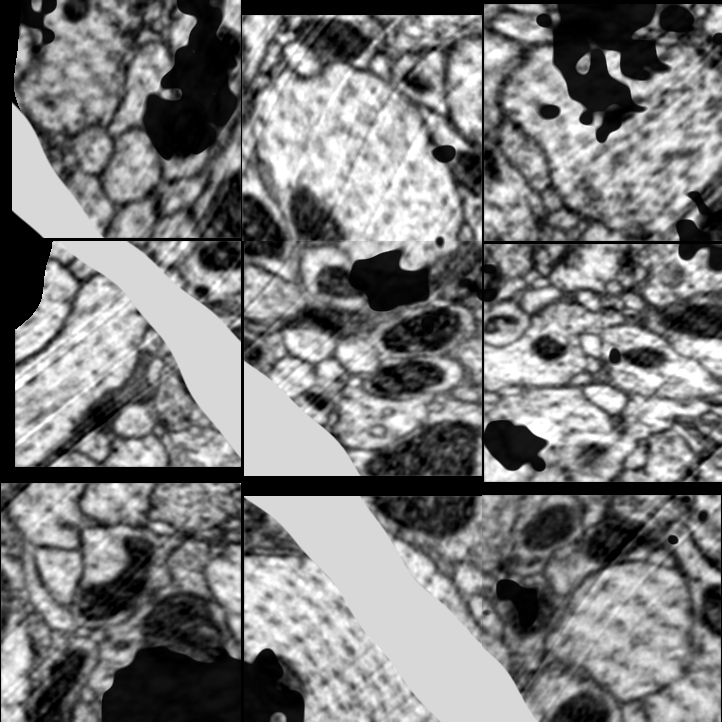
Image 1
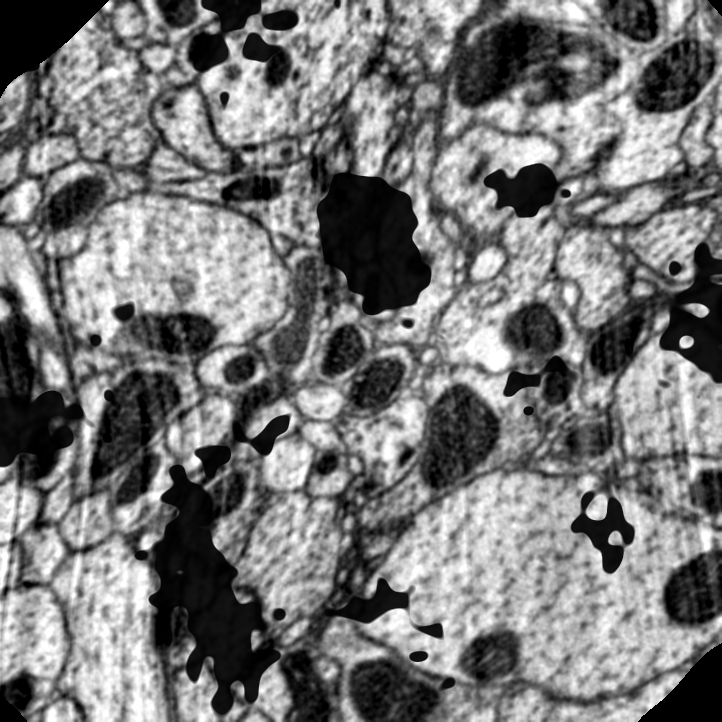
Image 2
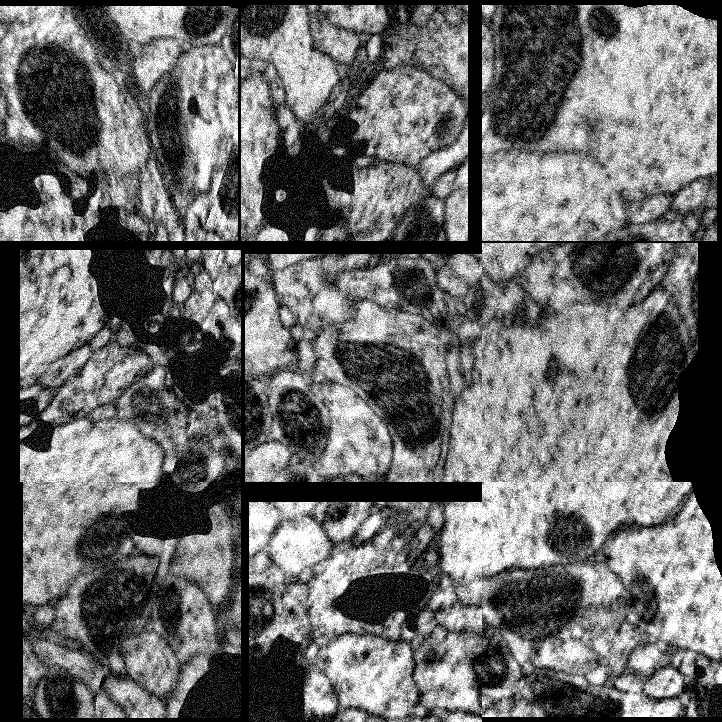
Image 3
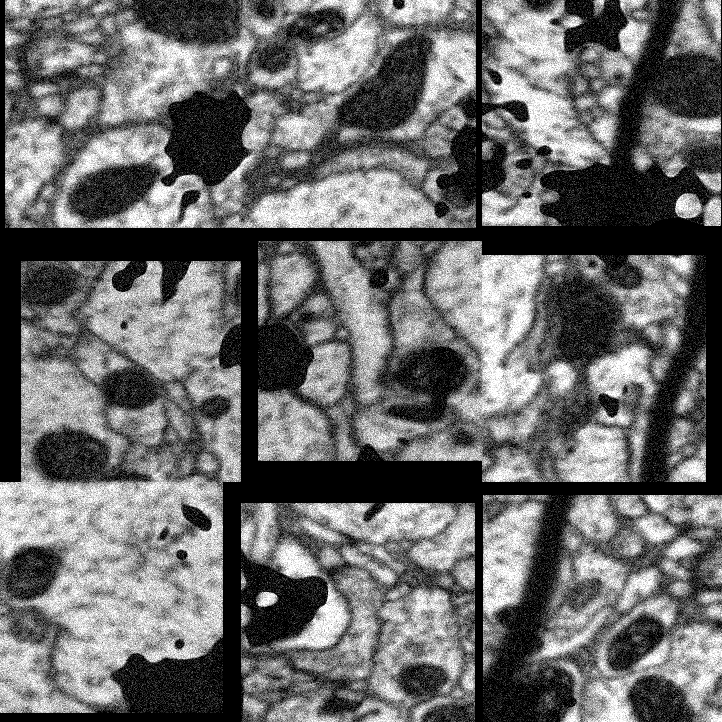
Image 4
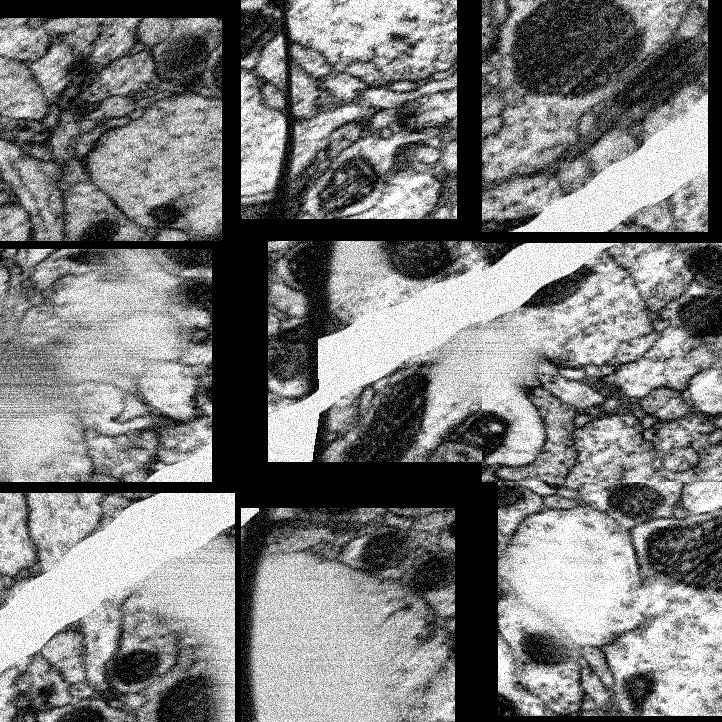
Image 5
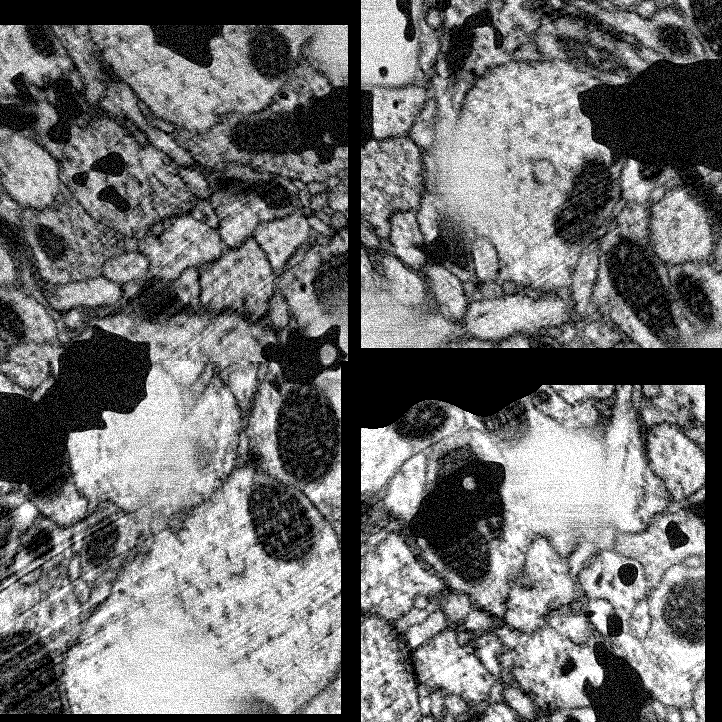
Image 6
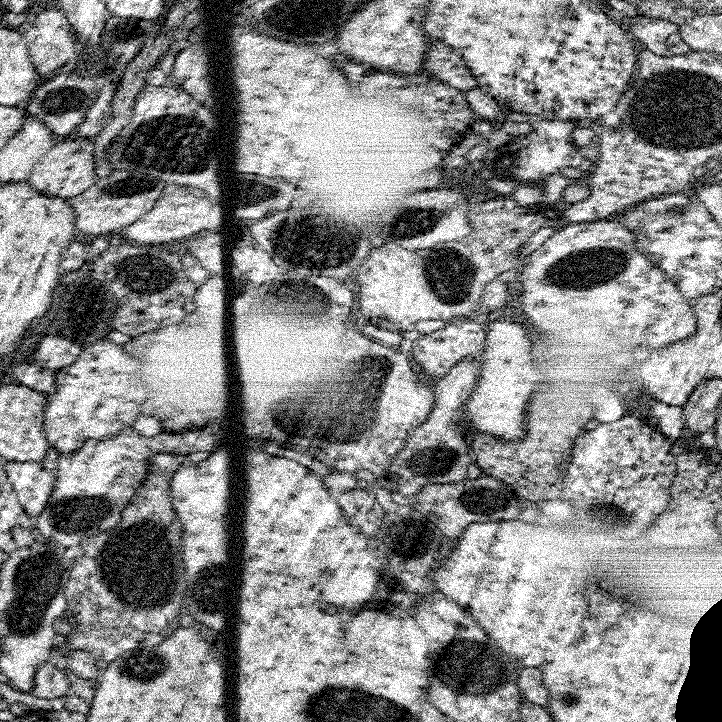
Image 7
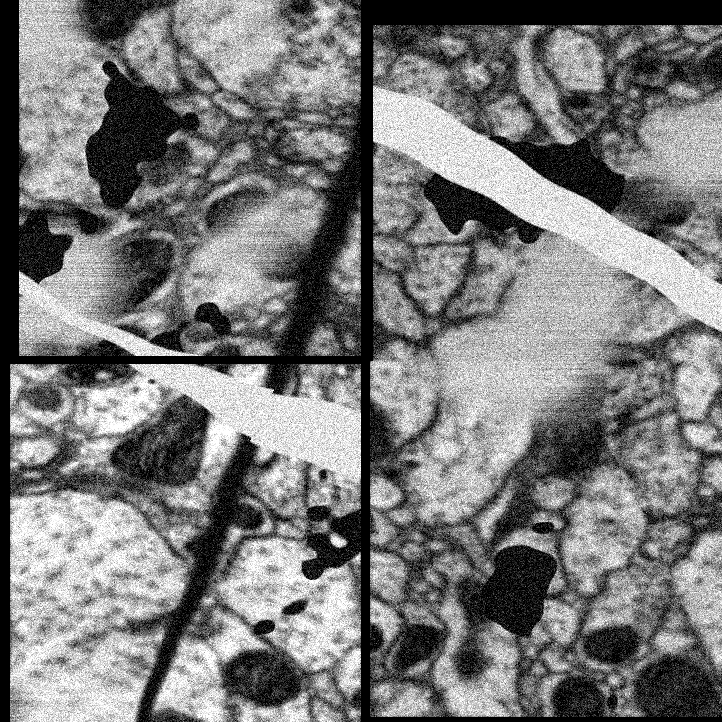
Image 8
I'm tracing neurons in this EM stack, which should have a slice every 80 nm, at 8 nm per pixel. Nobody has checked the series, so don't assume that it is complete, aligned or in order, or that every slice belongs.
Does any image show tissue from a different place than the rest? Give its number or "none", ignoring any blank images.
none

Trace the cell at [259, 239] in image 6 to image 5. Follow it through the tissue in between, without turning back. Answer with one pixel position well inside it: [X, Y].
[65, 652]

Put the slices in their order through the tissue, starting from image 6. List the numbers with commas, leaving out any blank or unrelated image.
6, 2, 1, 3, 7, 8, 4, 5

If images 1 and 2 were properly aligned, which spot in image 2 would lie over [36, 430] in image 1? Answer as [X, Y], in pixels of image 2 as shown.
[139, 690]

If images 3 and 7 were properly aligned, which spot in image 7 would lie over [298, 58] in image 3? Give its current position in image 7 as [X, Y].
[696, 357]

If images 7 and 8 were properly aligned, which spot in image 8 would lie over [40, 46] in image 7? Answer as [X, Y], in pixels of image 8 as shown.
[501, 118]

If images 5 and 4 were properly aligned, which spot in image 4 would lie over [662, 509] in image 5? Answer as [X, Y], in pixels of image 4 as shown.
[445, 689]

